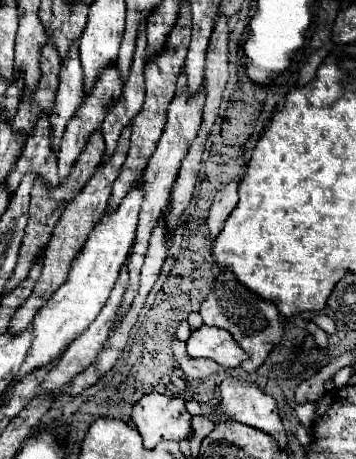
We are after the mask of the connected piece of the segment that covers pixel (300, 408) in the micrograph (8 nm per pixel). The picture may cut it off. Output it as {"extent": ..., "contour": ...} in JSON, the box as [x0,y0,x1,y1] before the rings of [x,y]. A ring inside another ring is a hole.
{"extent":[295,403,315,427],"contour":[[[303,403],[303,405],[297,405],[297,407],[295,407],[295,413],[297,413],[299,421],[301,421],[305,427],[311,427],[313,417],[315,417],[315,405],[313,405],[313,403]]]}

